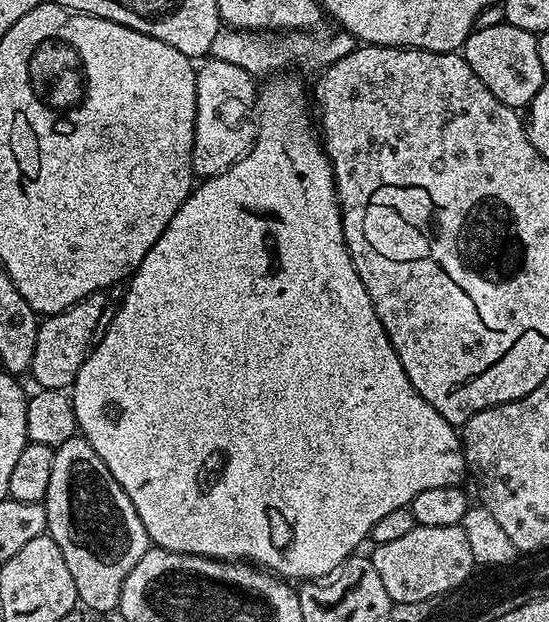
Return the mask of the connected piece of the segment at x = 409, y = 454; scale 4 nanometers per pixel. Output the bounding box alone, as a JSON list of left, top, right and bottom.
[70,73,466,581]

